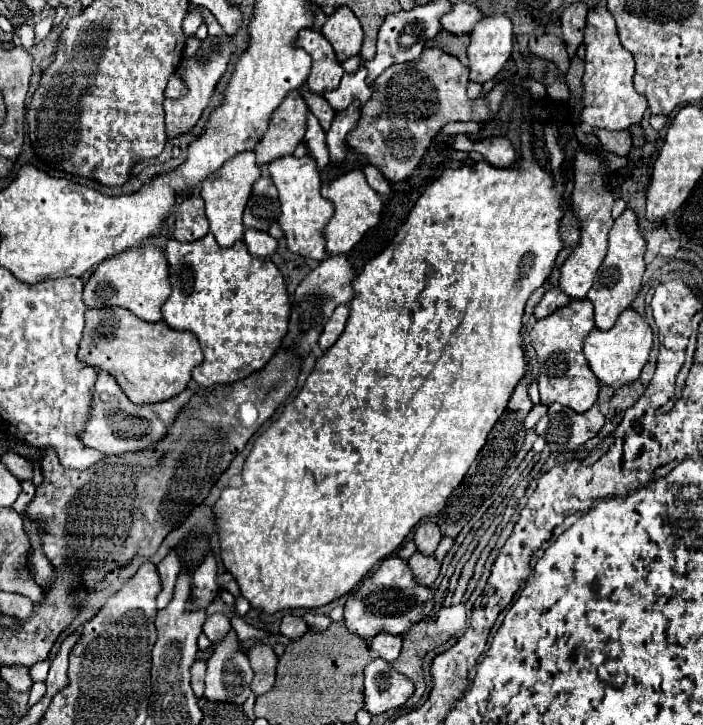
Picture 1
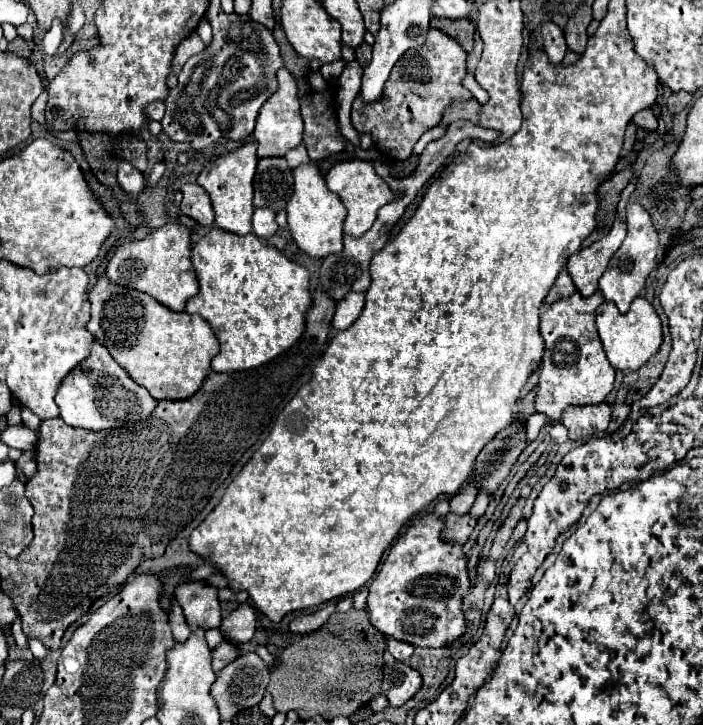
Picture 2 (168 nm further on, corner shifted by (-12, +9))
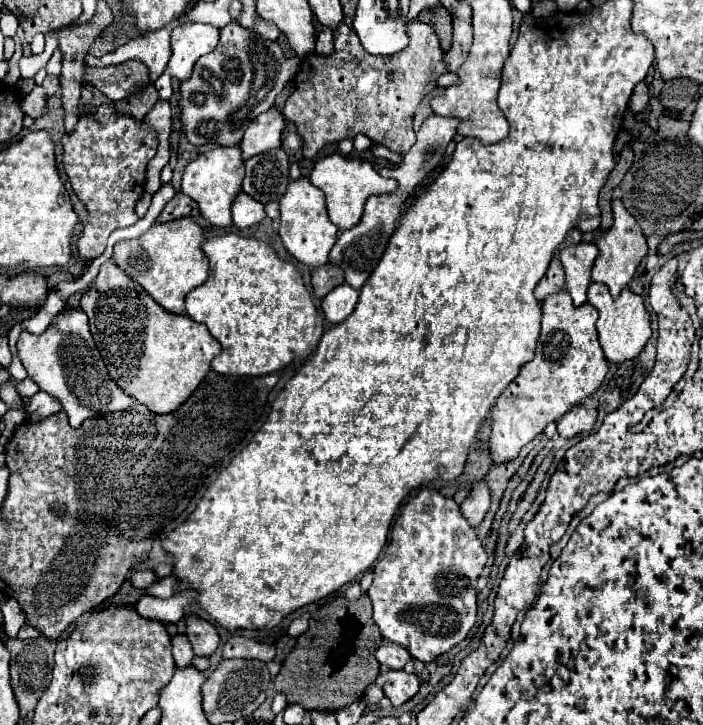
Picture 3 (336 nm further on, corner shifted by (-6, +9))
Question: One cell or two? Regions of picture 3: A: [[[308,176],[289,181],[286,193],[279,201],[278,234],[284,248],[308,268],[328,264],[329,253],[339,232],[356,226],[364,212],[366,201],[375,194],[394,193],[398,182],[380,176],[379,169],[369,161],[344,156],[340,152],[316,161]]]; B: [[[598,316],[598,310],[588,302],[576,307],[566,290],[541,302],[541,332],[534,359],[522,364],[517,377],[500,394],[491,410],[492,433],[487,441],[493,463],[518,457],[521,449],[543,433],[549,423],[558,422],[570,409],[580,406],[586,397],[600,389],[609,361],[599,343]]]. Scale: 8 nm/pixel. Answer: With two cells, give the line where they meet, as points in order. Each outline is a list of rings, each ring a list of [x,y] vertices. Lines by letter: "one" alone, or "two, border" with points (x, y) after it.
A: two, border (308, 175), (309, 182), (323, 193), (327, 216), (339, 231)
B: one

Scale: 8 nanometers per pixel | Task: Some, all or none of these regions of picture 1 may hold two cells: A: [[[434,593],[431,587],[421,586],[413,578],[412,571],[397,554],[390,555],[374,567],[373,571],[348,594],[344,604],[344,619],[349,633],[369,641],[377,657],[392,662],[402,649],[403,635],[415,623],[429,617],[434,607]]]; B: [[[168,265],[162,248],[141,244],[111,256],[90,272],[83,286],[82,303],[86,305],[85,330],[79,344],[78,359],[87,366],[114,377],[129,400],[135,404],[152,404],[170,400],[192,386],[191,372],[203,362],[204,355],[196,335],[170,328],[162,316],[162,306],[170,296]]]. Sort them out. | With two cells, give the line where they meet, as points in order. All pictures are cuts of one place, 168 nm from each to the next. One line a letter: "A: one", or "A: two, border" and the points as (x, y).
A: two, border (402, 635), (380, 631), (368, 640)
B: two, border (87, 309), (100, 306), (119, 306), (128, 309), (146, 321), (162, 321)

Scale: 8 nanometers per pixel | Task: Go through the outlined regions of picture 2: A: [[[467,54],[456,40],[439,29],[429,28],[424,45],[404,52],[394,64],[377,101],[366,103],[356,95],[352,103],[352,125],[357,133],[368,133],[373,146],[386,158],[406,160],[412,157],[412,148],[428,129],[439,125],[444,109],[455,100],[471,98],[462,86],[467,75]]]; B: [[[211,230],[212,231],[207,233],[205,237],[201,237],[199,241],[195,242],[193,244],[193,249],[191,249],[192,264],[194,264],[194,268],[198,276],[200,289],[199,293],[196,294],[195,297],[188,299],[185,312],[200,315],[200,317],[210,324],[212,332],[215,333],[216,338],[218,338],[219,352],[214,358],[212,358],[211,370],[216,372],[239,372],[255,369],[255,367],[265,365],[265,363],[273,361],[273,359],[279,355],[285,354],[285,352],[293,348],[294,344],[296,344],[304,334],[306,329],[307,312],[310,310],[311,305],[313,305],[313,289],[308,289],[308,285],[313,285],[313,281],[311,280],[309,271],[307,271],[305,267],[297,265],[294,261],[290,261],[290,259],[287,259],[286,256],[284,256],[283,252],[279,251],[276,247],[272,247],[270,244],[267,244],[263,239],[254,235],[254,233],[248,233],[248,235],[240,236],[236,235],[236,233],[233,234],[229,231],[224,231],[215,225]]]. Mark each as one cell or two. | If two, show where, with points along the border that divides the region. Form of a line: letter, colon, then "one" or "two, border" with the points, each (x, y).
A: one
B: one

